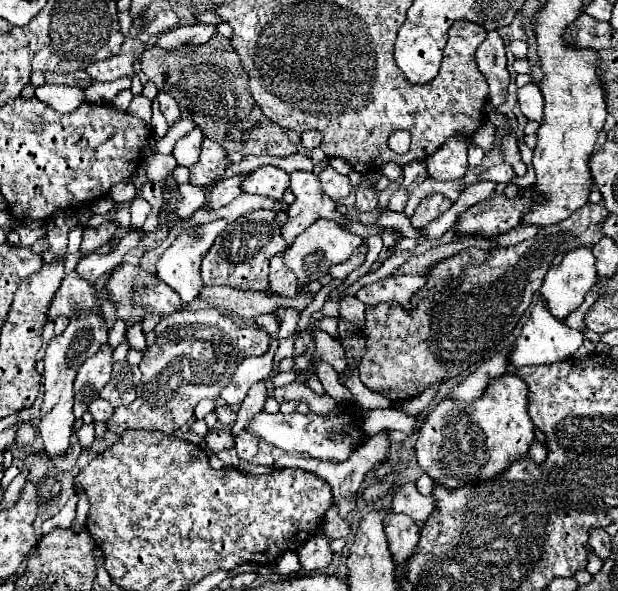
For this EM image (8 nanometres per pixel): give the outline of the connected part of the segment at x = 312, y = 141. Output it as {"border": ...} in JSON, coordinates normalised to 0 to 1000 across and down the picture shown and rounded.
{"border":[[[494,223],[494,227],[487,227],[487,240],[490,240],[490,247],[494,247],[497,254],[513,250],[513,247],[519,244],[519,237],[523,237],[519,223]]]}

